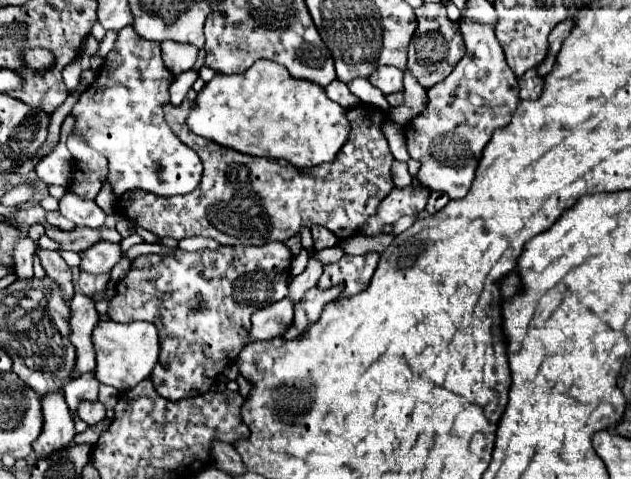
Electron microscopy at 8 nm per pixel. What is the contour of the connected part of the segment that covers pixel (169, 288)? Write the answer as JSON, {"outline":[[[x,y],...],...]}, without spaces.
{"outline":[[[265,243],[251,247],[251,271],[237,261],[237,251],[241,247],[221,247],[217,251],[177,251],[173,257],[141,255],[131,263],[131,271],[117,283],[115,297],[109,307],[109,317],[117,323],[149,321],[159,327],[161,355],[159,365],[151,373],[151,381],[159,395],[171,401],[181,401],[189,397],[191,391],[207,393],[215,383],[217,375],[231,365],[239,351],[249,341],[251,315],[287,295],[287,277],[291,265],[291,251],[283,243]]]}

